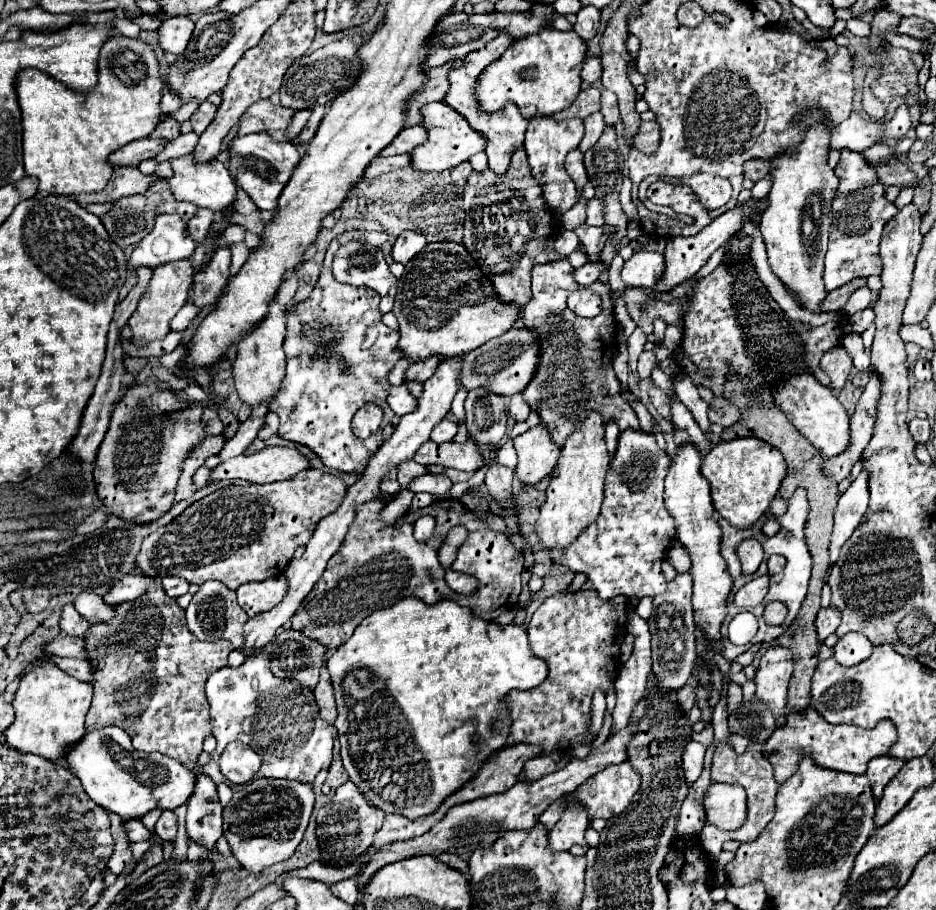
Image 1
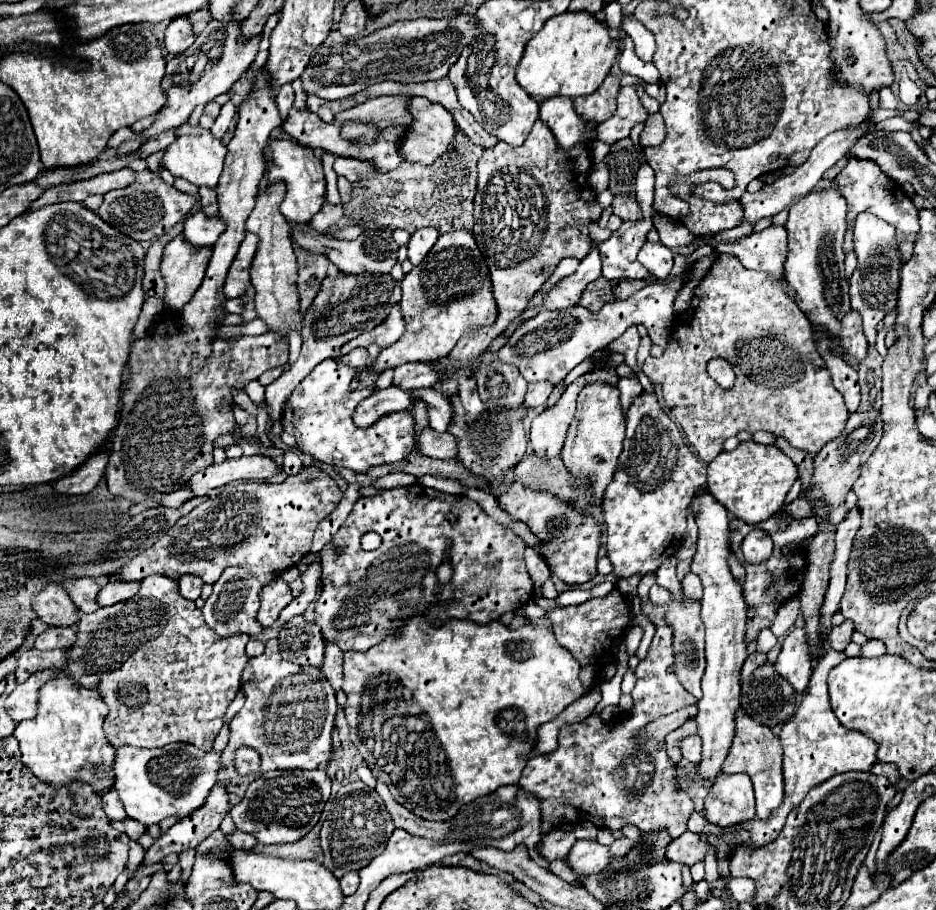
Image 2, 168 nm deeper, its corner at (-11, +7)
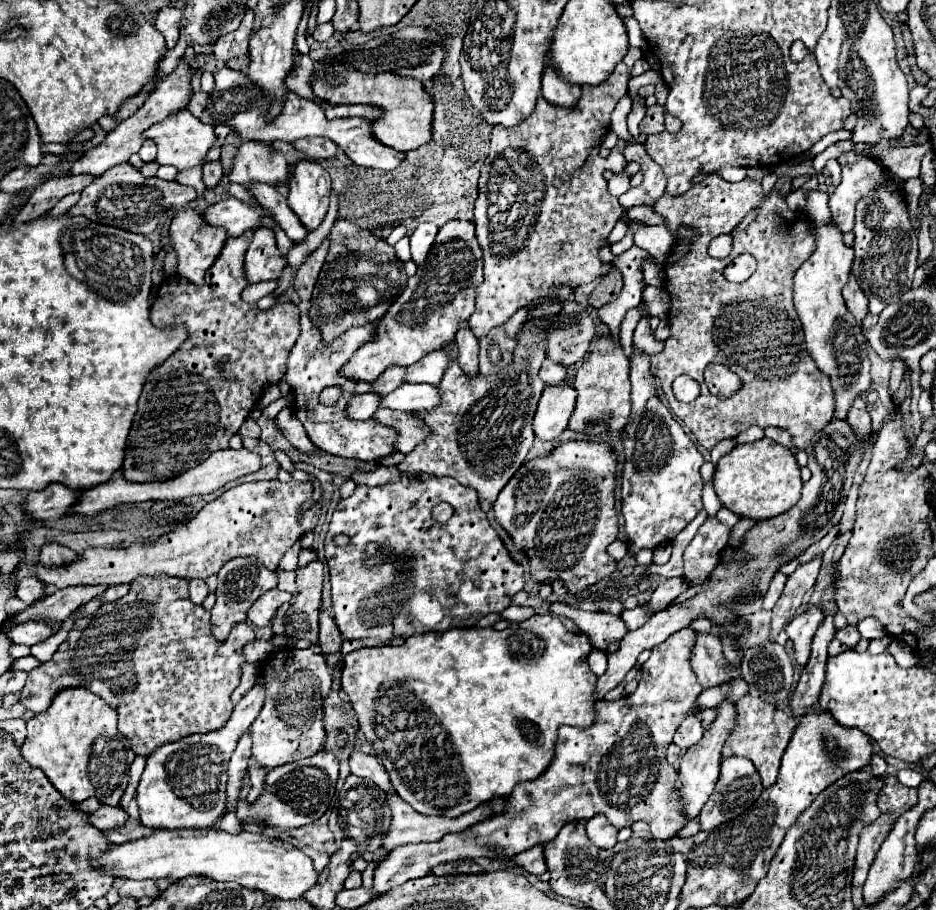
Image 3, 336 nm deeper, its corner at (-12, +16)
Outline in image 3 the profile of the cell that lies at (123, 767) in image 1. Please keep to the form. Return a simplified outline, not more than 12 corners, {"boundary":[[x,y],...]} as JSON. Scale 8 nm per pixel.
{"boundary":[[261,678],[225,726],[163,744],[137,788],[147,828],[211,828],[225,764],[265,702]]}

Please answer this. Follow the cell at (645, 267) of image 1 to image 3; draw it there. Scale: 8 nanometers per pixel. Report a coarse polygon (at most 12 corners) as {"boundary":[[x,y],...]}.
{"boundary":[[643,226],[633,232],[659,264],[671,252],[673,236],[665,226]]}

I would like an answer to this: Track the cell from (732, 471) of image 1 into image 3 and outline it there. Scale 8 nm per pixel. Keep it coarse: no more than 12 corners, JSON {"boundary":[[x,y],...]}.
{"boundary":[[735,446],[715,470],[725,508],[759,522],[797,504],[789,448]]}

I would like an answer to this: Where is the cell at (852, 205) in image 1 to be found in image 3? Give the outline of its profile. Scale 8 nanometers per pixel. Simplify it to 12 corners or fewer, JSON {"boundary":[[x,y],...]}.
{"boundary":[[853,152],[837,162],[843,180],[829,208],[841,232],[851,232],[855,202],[883,180],[883,166]]}

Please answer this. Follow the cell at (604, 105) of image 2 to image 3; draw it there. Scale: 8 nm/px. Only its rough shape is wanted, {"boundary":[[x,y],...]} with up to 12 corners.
{"boundary":[[625,62],[577,108],[495,126],[475,232],[477,338],[599,258],[625,214],[599,144]]}

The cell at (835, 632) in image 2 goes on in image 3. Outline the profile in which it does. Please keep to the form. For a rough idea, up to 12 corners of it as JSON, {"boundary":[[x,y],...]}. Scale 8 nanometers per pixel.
{"boundary":[[855,626],[837,630],[845,646],[855,648],[861,640],[859,630]]}

